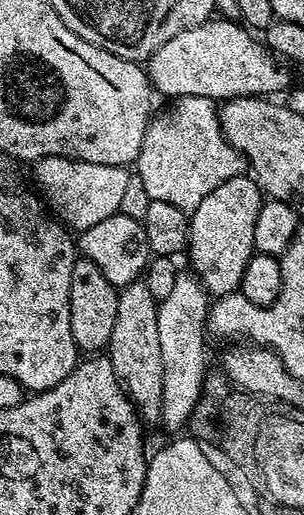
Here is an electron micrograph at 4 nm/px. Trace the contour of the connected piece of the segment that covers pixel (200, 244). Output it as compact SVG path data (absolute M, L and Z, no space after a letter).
M239 175L220 183L216 191L204 195L204 199L200 199L198 206L189 214L189 268L207 293L215 298L227 297L241 290L244 271L256 252L252 231L256 231L256 215L260 215L263 200L262 186L257 180L250 175Z

